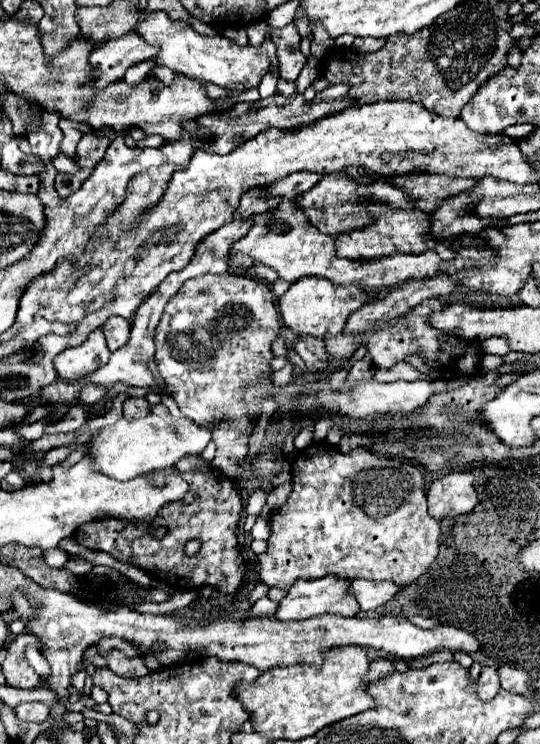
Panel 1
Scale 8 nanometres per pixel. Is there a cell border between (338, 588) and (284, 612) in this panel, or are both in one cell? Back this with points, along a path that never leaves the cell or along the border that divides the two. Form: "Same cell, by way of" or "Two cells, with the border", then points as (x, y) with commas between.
Same cell, by way of (320, 601), (305, 601), (291, 607)

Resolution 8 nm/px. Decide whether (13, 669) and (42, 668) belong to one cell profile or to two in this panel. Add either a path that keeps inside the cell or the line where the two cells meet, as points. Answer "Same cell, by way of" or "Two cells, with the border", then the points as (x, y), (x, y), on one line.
Two cells, with the border (42, 652), (39, 652), (36, 646), (29, 646), (25, 651), (25, 658), (28, 660), (30, 667), (43, 680), (47, 680)

